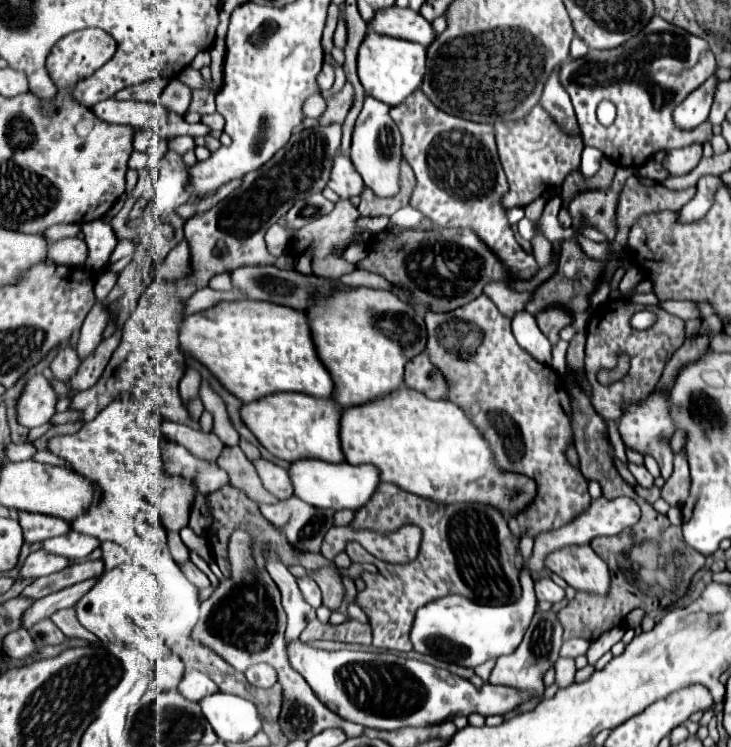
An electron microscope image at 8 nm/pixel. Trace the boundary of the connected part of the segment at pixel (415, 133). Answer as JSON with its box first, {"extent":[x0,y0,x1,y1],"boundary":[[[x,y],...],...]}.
{"extent":[390,90,538,276],"boundary":[[[420,90],[398,108],[392,108],[390,116],[402,134],[402,154],[416,174],[410,204],[436,226],[472,228],[514,276],[532,276],[538,264],[534,256],[526,254],[514,240],[500,204],[500,198],[508,190],[508,182],[496,154],[492,126],[450,116],[438,110]]]}

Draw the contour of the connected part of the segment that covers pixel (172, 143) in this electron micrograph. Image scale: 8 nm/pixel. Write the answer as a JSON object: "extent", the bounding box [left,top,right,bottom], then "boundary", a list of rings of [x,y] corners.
{"extent":[168,136,194,154],"boundary":[[[176,136],[174,140],[168,140],[168,148],[178,152],[178,154],[186,154],[188,150],[194,148],[194,138],[190,138],[190,136]]]}

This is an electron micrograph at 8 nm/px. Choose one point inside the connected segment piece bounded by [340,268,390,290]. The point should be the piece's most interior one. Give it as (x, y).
(359, 277)

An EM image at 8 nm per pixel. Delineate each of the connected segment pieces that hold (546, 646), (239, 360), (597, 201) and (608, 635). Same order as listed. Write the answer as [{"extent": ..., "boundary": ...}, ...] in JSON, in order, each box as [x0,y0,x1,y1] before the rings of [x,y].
[{"extent":[490,610,562,698],"boundary":[[[538,610],[534,614],[526,634],[524,634],[524,640],[516,648],[516,652],[496,660],[496,666],[494,666],[494,670],[490,674],[490,684],[502,684],[502,686],[518,688],[518,690],[530,692],[534,698],[542,698],[542,692],[544,692],[542,678],[544,678],[546,670],[556,664],[560,646],[562,646],[562,626],[556,620],[556,614]]]},{"extent":[180,300,334,402],"boundary":[[[234,300],[186,316],[180,324],[180,348],[198,358],[240,400],[254,402],[276,392],[304,392],[332,398],[334,382],[316,354],[310,322],[304,312],[278,304]]]},{"extent":[566,168,634,238],"boundary":[[[618,168],[616,176],[612,180],[612,190],[608,188],[598,188],[598,190],[584,190],[572,196],[572,200],[566,208],[574,220],[574,230],[576,224],[582,216],[588,218],[588,222],[598,228],[602,234],[606,234],[606,238],[614,238],[616,236],[616,226],[614,226],[614,216],[616,214],[616,196],[620,194],[618,190],[622,190],[624,180],[634,174],[634,170],[630,168]]]},{"extent":[586,628,624,664],"boundary":[[[612,628],[610,632],[604,632],[598,640],[594,640],[594,642],[590,642],[590,648],[588,648],[588,652],[586,652],[586,656],[588,656],[588,662],[590,664],[596,664],[596,660],[602,656],[602,654],[606,654],[606,652],[610,652],[610,648],[622,638],[622,634],[624,634],[624,628]]]}]

